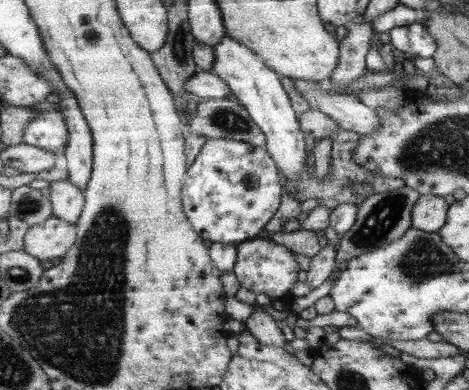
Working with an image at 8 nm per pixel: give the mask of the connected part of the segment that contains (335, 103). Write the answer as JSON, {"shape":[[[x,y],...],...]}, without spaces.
{"shape":[[[293,80],[294,87],[309,103],[310,108],[328,114],[339,128],[361,135],[376,133],[382,126],[378,111],[363,104],[355,95],[327,92],[319,82]]]}

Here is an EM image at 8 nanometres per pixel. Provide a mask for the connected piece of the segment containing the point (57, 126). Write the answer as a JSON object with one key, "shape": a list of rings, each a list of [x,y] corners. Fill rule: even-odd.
{"shape":[[[47,111],[38,114],[26,126],[25,143],[63,157],[68,148],[70,128],[64,114]]]}

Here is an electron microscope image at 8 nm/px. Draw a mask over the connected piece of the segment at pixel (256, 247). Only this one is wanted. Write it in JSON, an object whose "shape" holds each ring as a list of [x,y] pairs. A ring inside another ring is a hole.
{"shape":[[[263,238],[248,239],[238,243],[238,261],[233,272],[238,276],[240,284],[255,294],[264,294],[271,297],[281,297],[291,301],[288,293],[299,280],[299,262],[297,253],[286,246],[277,244],[273,240]]]}

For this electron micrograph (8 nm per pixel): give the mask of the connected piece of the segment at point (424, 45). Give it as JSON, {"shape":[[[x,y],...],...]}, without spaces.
{"shape":[[[416,23],[411,27],[393,28],[389,33],[392,48],[403,53],[412,54],[413,58],[433,58],[437,53],[437,40],[423,24]]]}

